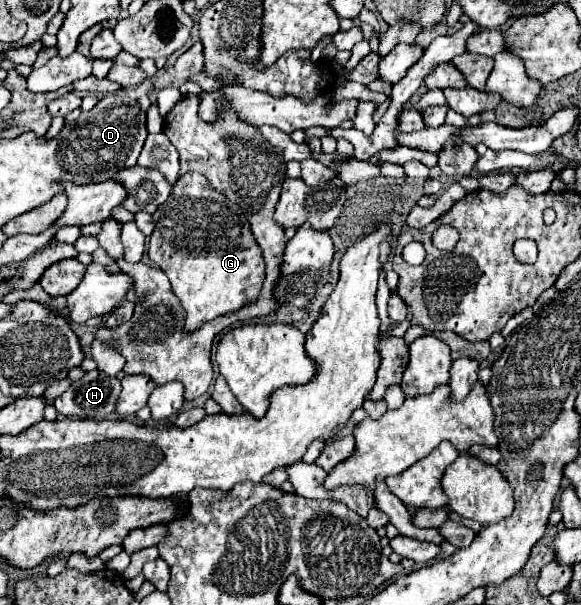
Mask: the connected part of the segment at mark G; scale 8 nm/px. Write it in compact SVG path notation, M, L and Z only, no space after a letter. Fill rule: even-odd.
M185 173L173 185L169 199L157 207L153 213L155 231L149 241L149 259L167 273L171 289L185 309L185 331L191 333L203 323L215 319L221 313L231 313L241 309L249 301L257 301L259 291L265 281L263 251L253 237L251 223L237 203L231 203L225 195L207 185L205 177L199 173Z

